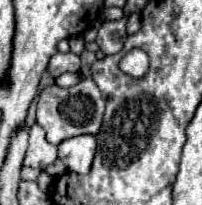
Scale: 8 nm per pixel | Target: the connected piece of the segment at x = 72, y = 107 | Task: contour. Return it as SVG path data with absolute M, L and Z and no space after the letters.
M83 79L75 87L63 89L59 85L51 85L39 93L37 101L37 125L41 125L47 133L47 141L59 145L61 141L77 135L95 135L101 127L105 101L101 97L99 87L93 79Z

